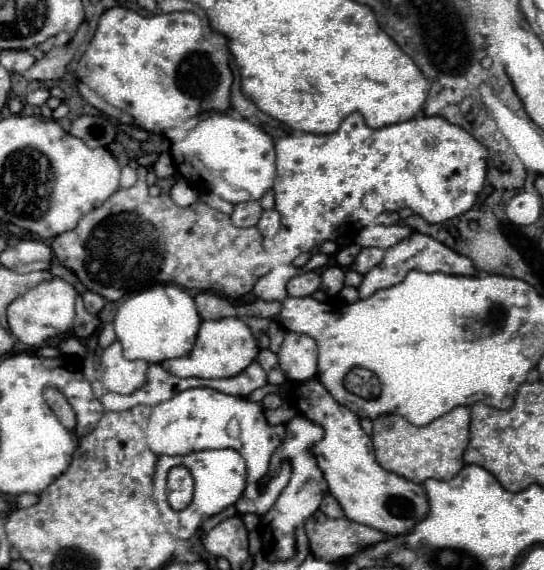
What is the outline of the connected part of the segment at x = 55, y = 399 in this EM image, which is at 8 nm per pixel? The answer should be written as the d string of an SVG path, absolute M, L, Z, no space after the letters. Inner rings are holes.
M45 388L43 396L45 396L49 408L55 412L55 416L61 420L61 424L65 424L65 428L73 430L75 428L75 412L69 406L67 398L59 390L55 390L55 388Z

